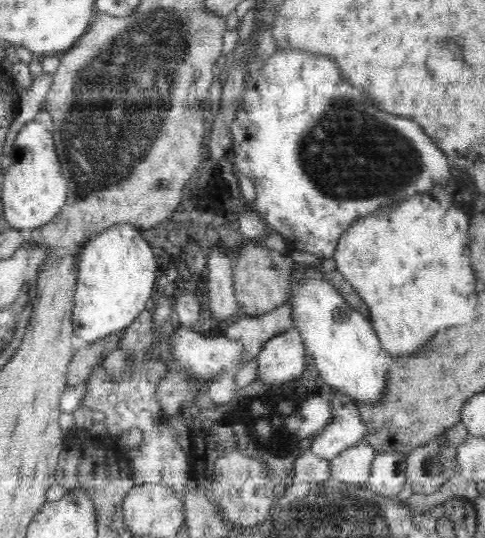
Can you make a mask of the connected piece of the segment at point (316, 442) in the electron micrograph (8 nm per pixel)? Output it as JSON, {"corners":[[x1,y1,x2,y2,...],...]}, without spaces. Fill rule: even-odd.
{"corners":[[345,399,333,418,311,438,309,450,319,459,332,460,344,449,356,445,362,435,364,422,352,401]]}

